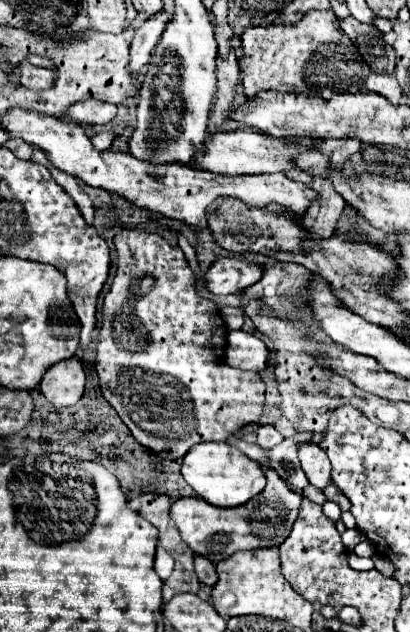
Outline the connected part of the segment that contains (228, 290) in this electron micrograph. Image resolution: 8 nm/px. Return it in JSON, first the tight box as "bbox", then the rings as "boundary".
{"bbox":[204,258,262,296],"boundary":[[[218,258],[204,274],[204,286],[216,296],[228,296],[252,286],[260,276],[262,268],[258,264],[238,258]]]}

